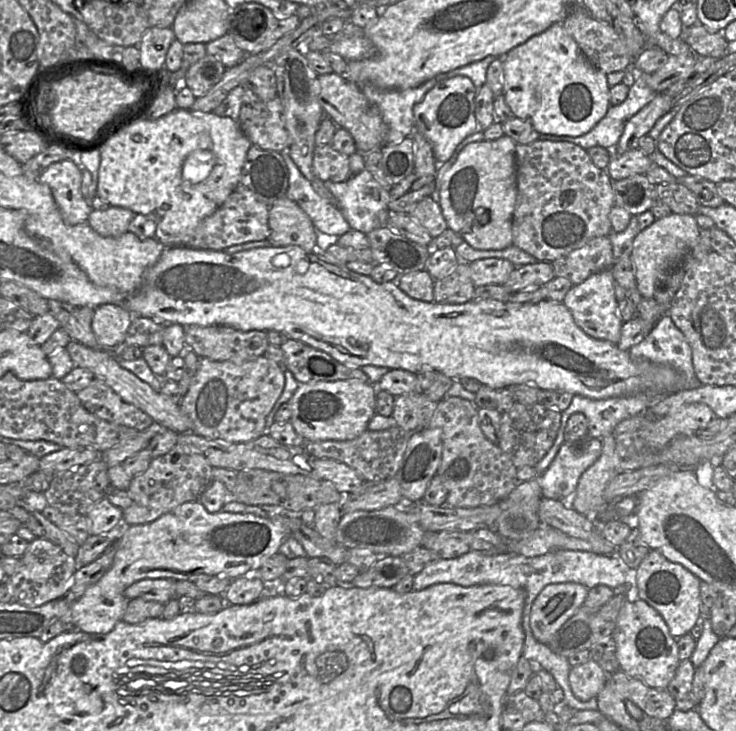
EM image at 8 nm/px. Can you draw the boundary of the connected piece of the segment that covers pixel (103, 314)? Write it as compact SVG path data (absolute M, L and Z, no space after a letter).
M103 304L95 308L92 331L101 348L114 348L122 343L134 316L115 304Z

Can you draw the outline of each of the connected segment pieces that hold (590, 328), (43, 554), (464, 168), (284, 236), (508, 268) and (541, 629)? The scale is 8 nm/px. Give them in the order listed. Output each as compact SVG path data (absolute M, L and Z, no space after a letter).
M610 267L591 275L581 284L574 285L565 296L563 304L570 310L576 325L588 336L617 345L621 338L623 321L619 316L615 285L612 267Z
M36 537L28 543L25 553L20 557L20 565L15 574L6 577L4 583L13 597L13 602L36 607L64 597L76 571L75 557L68 556L51 541Z
M504 135L497 140L465 146L444 174L438 203L449 229L478 250L503 250L513 245L512 219L517 199L516 142Z
M287 197L269 207L269 242L273 247L295 245L313 251L317 230L308 215Z
M484 258L469 263L471 278L475 287L503 285L516 266L502 258Z
M577 583L545 586L533 602L530 628L535 639L548 645L562 625L583 605L589 589Z

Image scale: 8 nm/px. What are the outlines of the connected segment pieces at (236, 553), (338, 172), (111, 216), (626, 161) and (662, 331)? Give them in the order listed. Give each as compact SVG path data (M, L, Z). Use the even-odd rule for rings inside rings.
M197 500L183 503L150 523L121 527L114 541L116 554L110 569L71 604L67 620L72 623L74 630L90 634L107 634L122 620L129 603L124 592L127 587L137 581L143 579L190 580L191 576L198 574L226 576L234 580L257 574L263 562L279 552L282 543L287 537L292 536L290 515L298 514L283 513L263 518L250 513L229 513L222 510L210 513Z
M330 144L315 146L312 171L323 182L340 183L352 176L349 156L336 151Z
M110 206L107 210L93 210L87 220L91 228L103 237L118 237L129 231L135 213L127 208Z
M632 149L622 154L614 154L606 168L612 181L619 181L636 174L645 173L654 164L640 149Z
M668 314L663 315L646 338L629 349L629 353L633 360L649 360L673 367L685 377L685 390L702 385L694 371L691 346Z

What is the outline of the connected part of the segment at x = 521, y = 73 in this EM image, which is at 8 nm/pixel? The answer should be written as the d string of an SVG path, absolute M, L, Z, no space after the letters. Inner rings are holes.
M563 22L551 25L544 32L528 39L525 43L510 50L504 57L504 89L503 95L507 105L510 107L515 117L531 122L533 128L541 135L571 136L579 137L587 134L606 115L610 103L610 86L607 82L607 74L594 66L583 54L576 41L571 37L563 26Z

